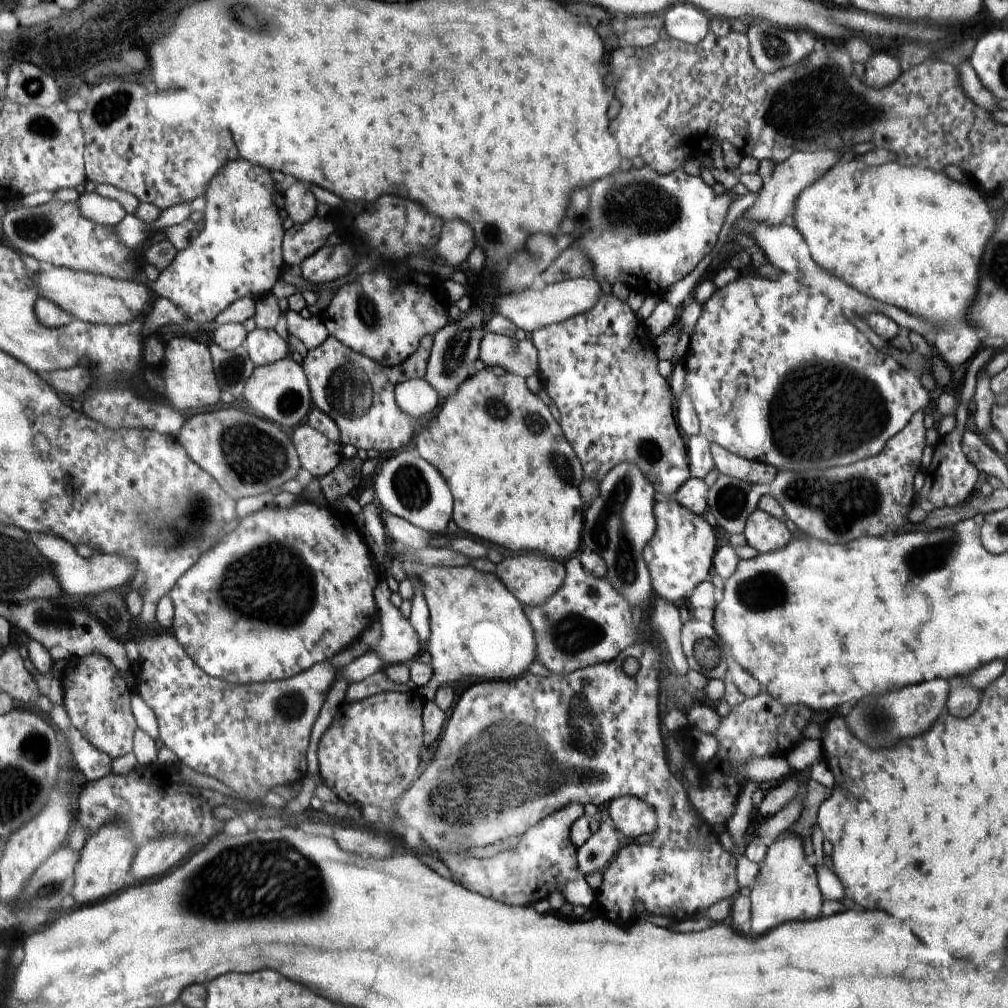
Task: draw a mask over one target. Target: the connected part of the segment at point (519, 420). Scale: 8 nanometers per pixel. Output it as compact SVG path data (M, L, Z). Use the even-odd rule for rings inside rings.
M488 368L473 370L442 404L436 417L419 431L414 444L426 462L450 478L450 486L454 486L453 498L458 498L454 522L466 534L512 552L534 550L559 560L568 558L580 546L584 534L582 500L578 494L578 486L584 479L582 465L562 434L559 422L554 420L546 404L526 388L522 375L495 376Z

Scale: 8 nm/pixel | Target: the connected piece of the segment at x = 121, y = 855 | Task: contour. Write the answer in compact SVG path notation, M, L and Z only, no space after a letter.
M123 823L107 825L98 829L86 841L79 853L79 859L73 874L71 894L75 900L75 906L93 905L105 901L118 890L122 890L130 882L130 870L136 857L136 843L129 838L129 827Z

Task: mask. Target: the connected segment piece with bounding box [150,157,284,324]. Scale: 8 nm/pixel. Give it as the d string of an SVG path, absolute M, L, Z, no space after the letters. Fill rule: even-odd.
M238 157L226 164L203 195L206 197L204 228L184 250L177 251L174 262L150 284L152 292L179 304L190 320L199 324L215 320L217 314L242 297L259 300L262 292L268 294L278 280L278 266L282 268L284 262L283 248L280 248L284 236L283 220L274 204L274 180L265 167Z

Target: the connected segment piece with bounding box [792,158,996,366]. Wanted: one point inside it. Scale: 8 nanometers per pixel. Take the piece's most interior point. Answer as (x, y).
(908, 237)

